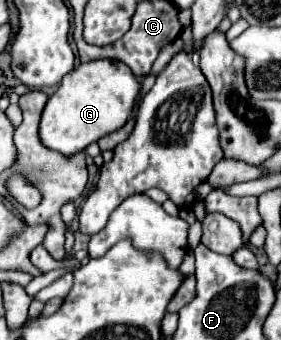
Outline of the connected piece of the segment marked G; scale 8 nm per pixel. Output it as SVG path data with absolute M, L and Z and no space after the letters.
M109 59L81 63L63 77L59 89L49 97L39 123L39 139L47 149L71 157L85 151L87 145L99 141L103 135L123 127L133 111L133 101L139 93L139 81L131 69Z

